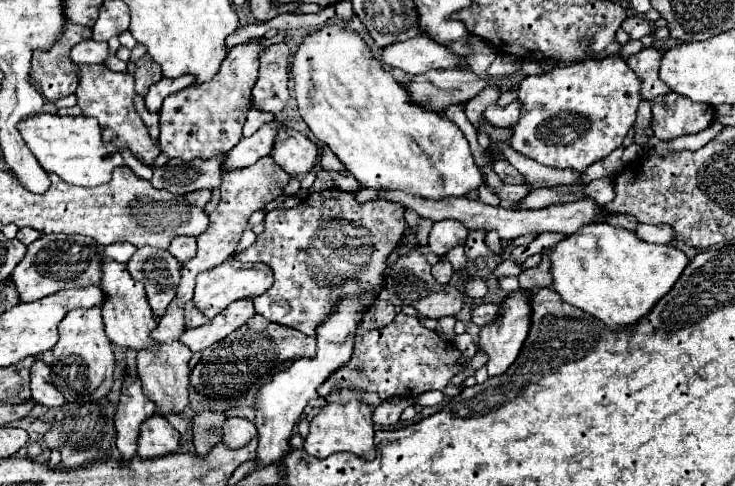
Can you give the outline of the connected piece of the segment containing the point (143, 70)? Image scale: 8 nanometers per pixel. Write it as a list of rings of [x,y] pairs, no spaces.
[[[145,54],[145,56],[141,56],[141,58],[137,60],[137,70],[135,70],[135,92],[137,92],[139,96],[145,98],[149,86],[155,84],[155,82],[159,82],[161,78],[163,78],[161,66],[157,66],[157,64],[153,62],[153,58],[149,58],[149,54]]]

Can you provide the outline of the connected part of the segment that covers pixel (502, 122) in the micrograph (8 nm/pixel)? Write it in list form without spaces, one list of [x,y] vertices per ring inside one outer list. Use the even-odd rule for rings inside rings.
[[[511,102],[509,106],[501,108],[497,104],[491,104],[485,112],[483,112],[483,118],[487,124],[495,126],[495,128],[513,128],[513,124],[517,122],[517,116],[519,116],[519,102]]]

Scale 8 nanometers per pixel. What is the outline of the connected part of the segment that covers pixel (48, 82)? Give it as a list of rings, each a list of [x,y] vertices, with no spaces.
[[[67,24],[61,36],[49,50],[35,50],[31,62],[31,78],[39,86],[41,94],[55,102],[75,92],[77,88],[77,66],[71,62],[71,48],[91,38],[91,28]]]

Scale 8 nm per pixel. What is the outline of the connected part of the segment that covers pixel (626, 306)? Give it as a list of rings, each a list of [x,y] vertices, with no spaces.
[[[589,224],[561,240],[551,250],[553,286],[559,296],[599,318],[609,330],[629,330],[671,290],[689,258],[673,246],[659,246],[637,240],[623,228]]]

